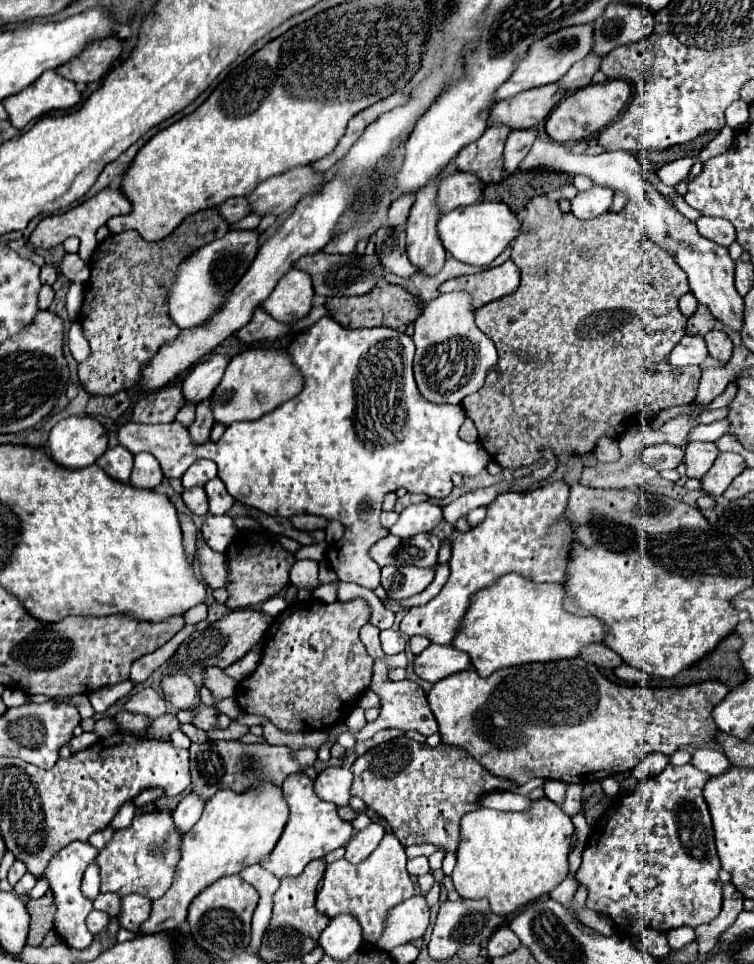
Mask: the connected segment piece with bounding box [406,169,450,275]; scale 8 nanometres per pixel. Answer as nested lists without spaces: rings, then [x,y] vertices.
[[[444,169],[444,173],[440,173],[440,177],[432,181],[432,185],[426,185],[424,189],[420,189],[420,193],[416,193],[416,201],[406,223],[406,253],[410,263],[422,275],[440,273],[446,261],[446,251],[440,245],[436,233],[436,221],[440,219],[440,211],[436,209],[434,197],[436,185],[448,173],[450,171]]]

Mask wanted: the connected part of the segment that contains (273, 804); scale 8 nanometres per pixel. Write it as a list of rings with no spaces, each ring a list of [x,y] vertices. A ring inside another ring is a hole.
[[[264,785],[256,793],[232,793],[228,789],[206,801],[198,823],[182,837],[182,855],[176,865],[172,887],[152,903],[148,921],[140,927],[142,935],[176,929],[186,921],[192,899],[220,877],[240,873],[248,865],[262,863],[276,847],[288,821],[288,805],[280,789]]]

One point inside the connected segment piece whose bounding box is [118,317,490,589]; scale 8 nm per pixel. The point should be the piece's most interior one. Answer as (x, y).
(327, 452)

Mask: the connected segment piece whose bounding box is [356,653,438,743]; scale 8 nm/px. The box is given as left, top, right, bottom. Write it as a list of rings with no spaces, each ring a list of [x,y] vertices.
[[[400,653],[400,655],[394,655],[394,657],[386,657],[382,661],[376,661],[374,663],[374,679],[372,679],[372,685],[370,689],[382,689],[382,711],[380,711],[380,717],[374,721],[374,723],[368,723],[366,727],[362,727],[360,731],[356,731],[356,741],[366,741],[370,739],[372,735],[376,735],[378,731],[382,729],[402,729],[402,731],[418,731],[422,735],[432,735],[438,731],[438,723],[428,707],[428,701],[426,701],[426,693],[422,693],[422,687],[414,681],[390,681],[388,679],[388,667],[400,667],[400,665],[408,665],[406,661],[406,653]]]

